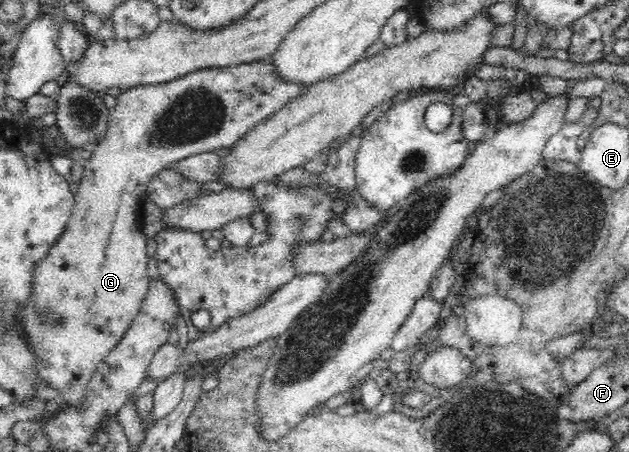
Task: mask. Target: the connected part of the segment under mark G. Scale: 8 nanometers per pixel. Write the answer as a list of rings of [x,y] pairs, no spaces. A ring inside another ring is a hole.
[[[268,58],[198,70],[171,82],[124,89],[116,97],[105,136],[93,146],[92,155],[84,163],[71,220],[59,240],[34,268],[30,295],[18,308],[19,325],[35,355],[39,379],[46,380],[49,387],[58,390],[67,405],[79,406],[83,402],[95,370],[123,340],[147,296],[151,280],[147,266],[150,257],[139,212],[147,199],[146,187],[153,176],[194,154],[213,152],[217,148],[231,149],[255,126],[309,88],[306,84],[283,80],[274,71],[272,62]]]

